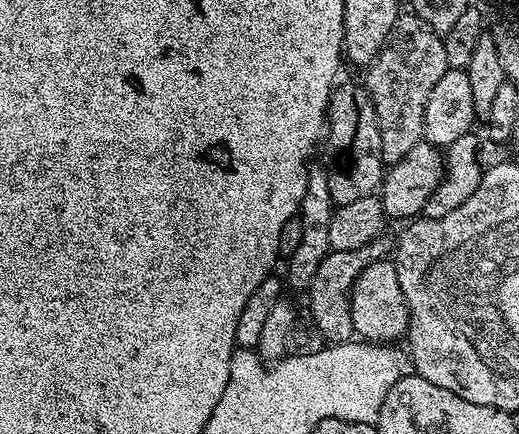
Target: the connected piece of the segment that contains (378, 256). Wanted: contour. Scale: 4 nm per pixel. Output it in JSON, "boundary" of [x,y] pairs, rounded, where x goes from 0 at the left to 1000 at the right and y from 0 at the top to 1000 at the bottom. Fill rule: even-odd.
{"boundary":[[[730,548],[709,558],[709,567],[694,567],[694,576],[638,576],[617,604],[617,622],[601,641],[593,680],[597,700],[593,717],[601,733],[609,733],[609,751],[617,751],[617,770],[636,793],[665,793],[684,772],[678,751],[678,714],[674,712],[674,668],[680,664],[686,641],[703,622],[719,599],[734,599],[746,588],[742,551]]]}

